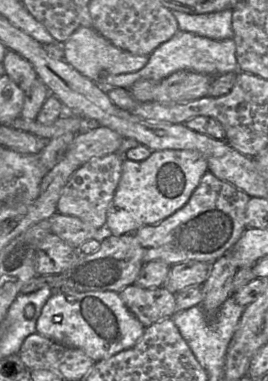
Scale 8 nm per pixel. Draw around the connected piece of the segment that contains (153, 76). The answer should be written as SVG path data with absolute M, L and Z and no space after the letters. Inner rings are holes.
M178 30L173 37L165 41L149 55L144 67L132 73L102 74L97 83L103 87L118 87L129 89L136 81L161 81L179 70L189 70L215 77L238 70L236 44L234 39L214 40L191 32Z

